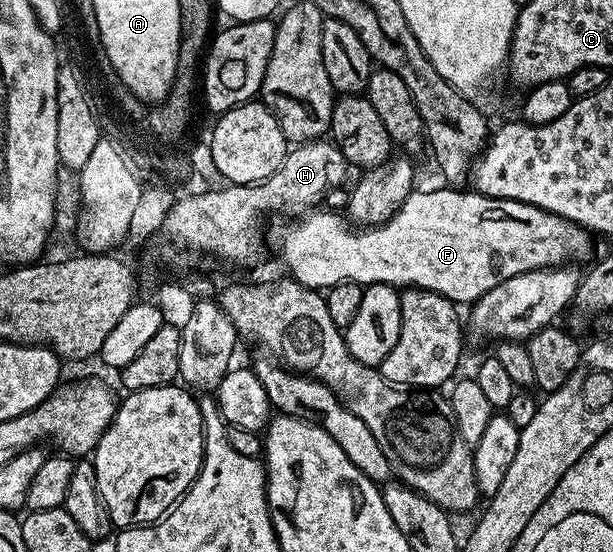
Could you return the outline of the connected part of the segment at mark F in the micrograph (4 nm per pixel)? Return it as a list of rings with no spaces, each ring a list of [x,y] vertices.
[[[442,186],[443,188],[431,188],[428,192],[419,192],[420,190],[412,190],[405,202],[393,214],[393,218],[389,218],[383,224],[374,226],[352,226],[338,211],[330,210],[312,210],[306,214],[300,215],[296,224],[291,224],[287,228],[287,233],[283,236],[283,245],[280,246],[279,252],[283,255],[283,260],[287,263],[290,279],[296,280],[298,284],[304,284],[307,288],[316,290],[326,290],[337,286],[341,282],[353,282],[354,284],[391,284],[394,288],[424,288],[430,292],[441,294],[450,300],[456,306],[470,306],[475,301],[480,300],[482,296],[489,290],[493,290],[493,286],[497,286],[501,282],[505,282],[509,278],[513,278],[522,272],[537,272],[546,270],[556,266],[566,265],[568,262],[579,262],[575,260],[583,260],[591,252],[592,233],[581,227],[579,224],[569,222],[565,218],[561,218],[552,212],[541,210],[532,204],[525,202],[517,202],[516,200],[502,200],[501,198],[489,198],[481,195],[480,192],[474,190],[460,190],[455,186]]]

